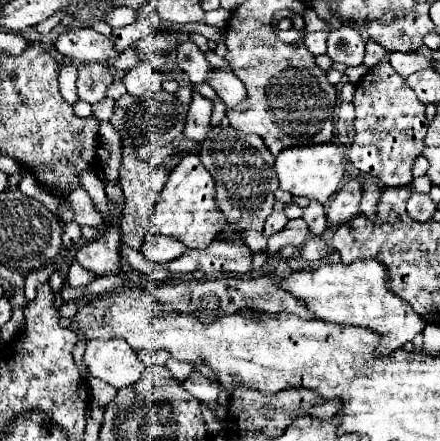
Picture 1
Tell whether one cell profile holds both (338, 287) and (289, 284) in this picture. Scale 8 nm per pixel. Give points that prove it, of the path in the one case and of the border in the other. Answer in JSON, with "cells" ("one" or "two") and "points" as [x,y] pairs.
{"cells":"one","points":[[314,289]]}

